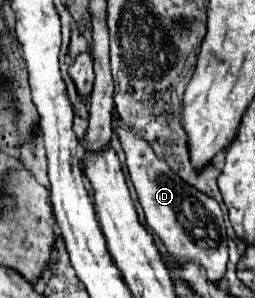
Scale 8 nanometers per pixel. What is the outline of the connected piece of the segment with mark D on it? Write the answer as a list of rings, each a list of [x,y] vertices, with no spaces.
[[[121,120],[113,122],[113,126],[117,128],[121,146],[127,154],[125,162],[131,174],[131,182],[137,190],[151,232],[161,238],[163,246],[171,258],[175,258],[175,262],[185,264],[195,260],[205,268],[209,282],[219,282],[227,272],[227,228],[217,200],[183,182],[161,158],[155,156],[151,146],[137,138]]]

